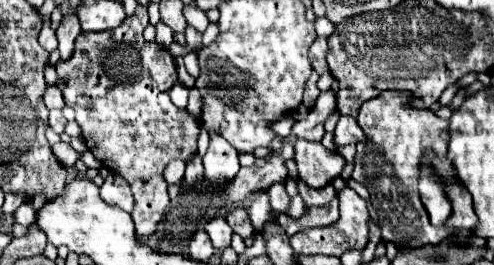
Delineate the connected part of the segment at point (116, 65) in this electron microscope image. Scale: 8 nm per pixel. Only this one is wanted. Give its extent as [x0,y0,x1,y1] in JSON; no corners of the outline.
[55,29,201,243]

